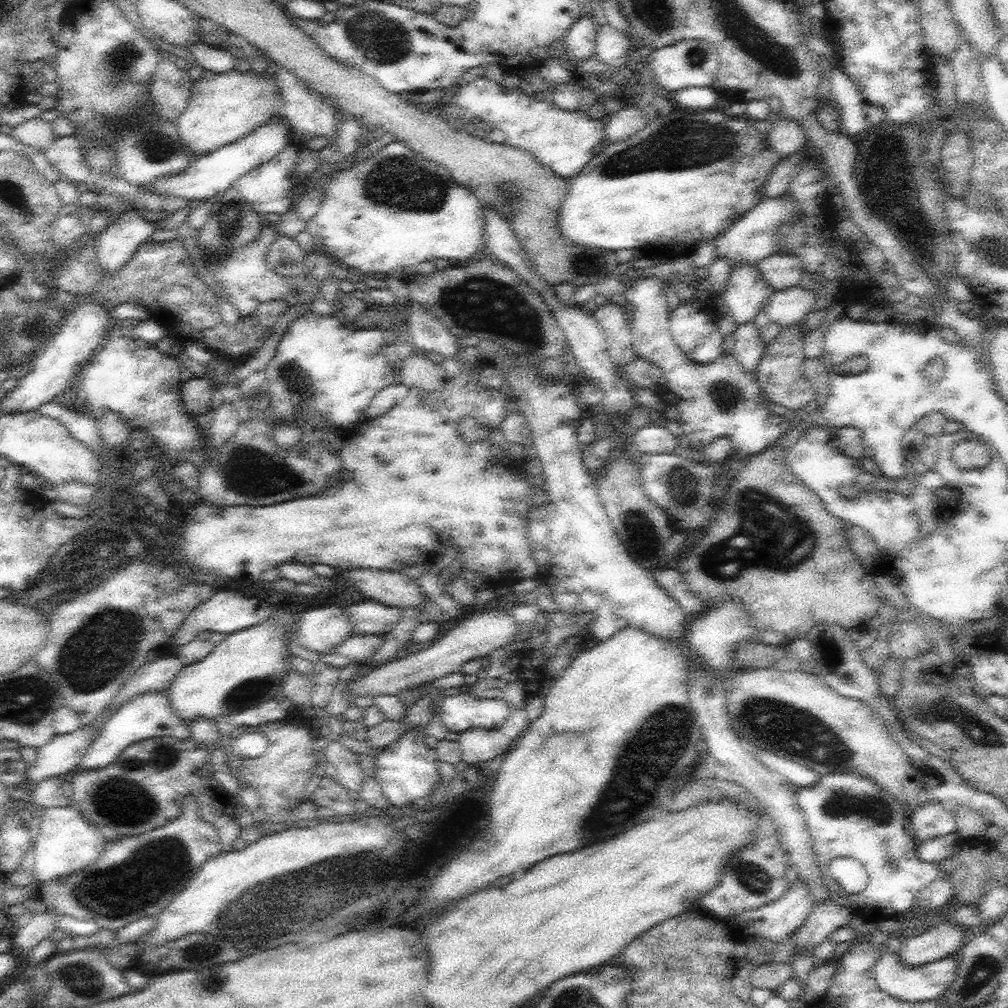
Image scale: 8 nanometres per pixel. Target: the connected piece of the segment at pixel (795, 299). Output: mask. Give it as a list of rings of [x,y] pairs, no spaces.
[[[800,284],[775,291],[765,309],[772,322],[777,322],[782,329],[790,328],[804,322],[816,299],[813,290]]]

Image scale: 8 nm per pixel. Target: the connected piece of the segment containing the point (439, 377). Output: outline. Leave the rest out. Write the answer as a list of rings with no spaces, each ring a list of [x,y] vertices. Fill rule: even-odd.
[[[415,350],[400,365],[401,382],[410,390],[419,388],[426,392],[442,390],[445,385],[445,368],[428,358],[424,351]]]

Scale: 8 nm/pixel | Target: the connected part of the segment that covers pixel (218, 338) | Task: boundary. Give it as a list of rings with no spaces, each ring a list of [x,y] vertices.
[[[255,314],[240,316],[236,324],[228,326],[222,321],[218,326],[207,329],[201,342],[212,350],[215,359],[229,360],[231,364],[241,366],[270,338],[268,329],[259,323]]]

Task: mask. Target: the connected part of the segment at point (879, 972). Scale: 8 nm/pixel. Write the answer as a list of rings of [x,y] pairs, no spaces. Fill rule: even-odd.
[[[887,950],[878,957],[876,964],[874,964],[875,980],[878,986],[889,992],[892,996],[900,998],[903,1001],[915,1003],[917,1005],[924,1005],[926,1002],[933,1004],[942,997],[945,991],[950,988],[953,980],[957,977],[959,962],[956,958],[950,955],[947,958],[936,960],[922,966],[906,967],[899,957],[899,953],[892,953]]]

